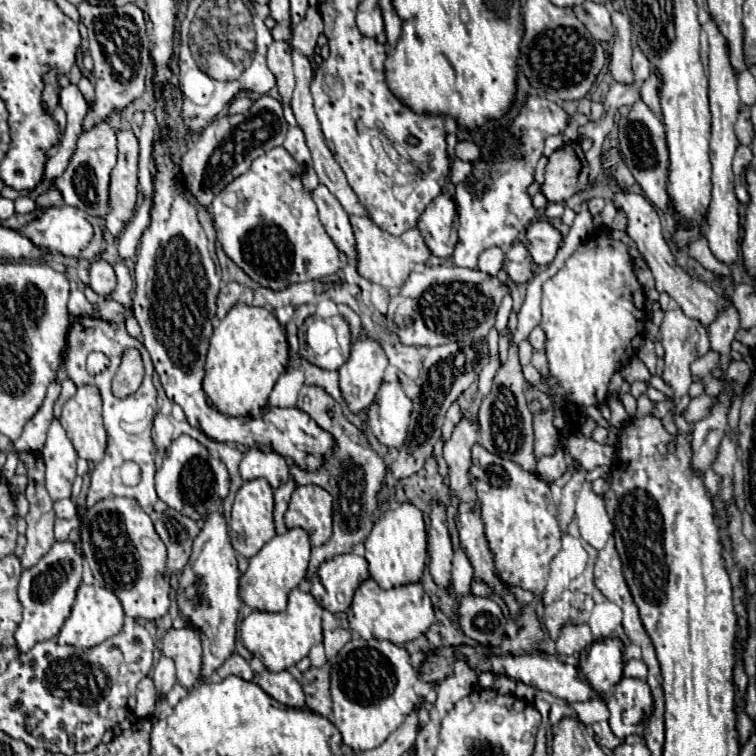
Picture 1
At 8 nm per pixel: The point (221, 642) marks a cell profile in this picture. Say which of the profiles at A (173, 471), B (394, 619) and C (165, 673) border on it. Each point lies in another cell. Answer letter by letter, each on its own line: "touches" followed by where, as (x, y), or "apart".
A: touches (207, 515)
B: apart
C: apart

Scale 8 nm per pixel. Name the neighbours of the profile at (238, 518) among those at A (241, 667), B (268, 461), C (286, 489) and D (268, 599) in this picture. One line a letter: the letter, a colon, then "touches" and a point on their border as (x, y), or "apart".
A: apart
B: touches (261, 477)
C: touches (272, 512)
D: touches (262, 547)

